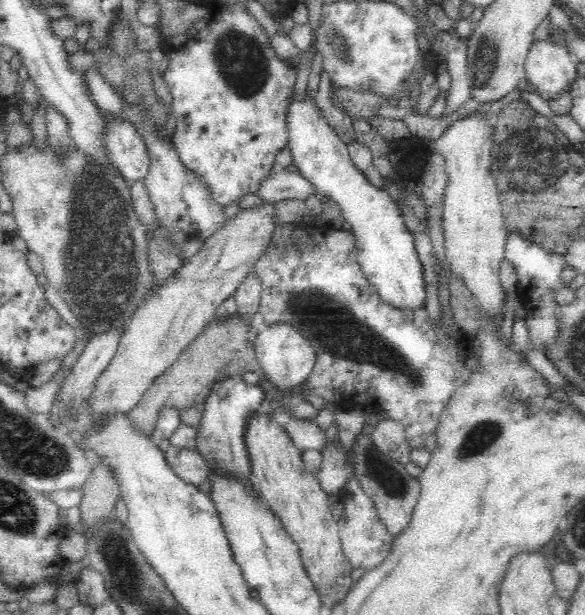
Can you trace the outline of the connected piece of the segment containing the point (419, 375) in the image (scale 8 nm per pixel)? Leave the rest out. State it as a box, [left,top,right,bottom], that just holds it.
[253,221,471,448]

